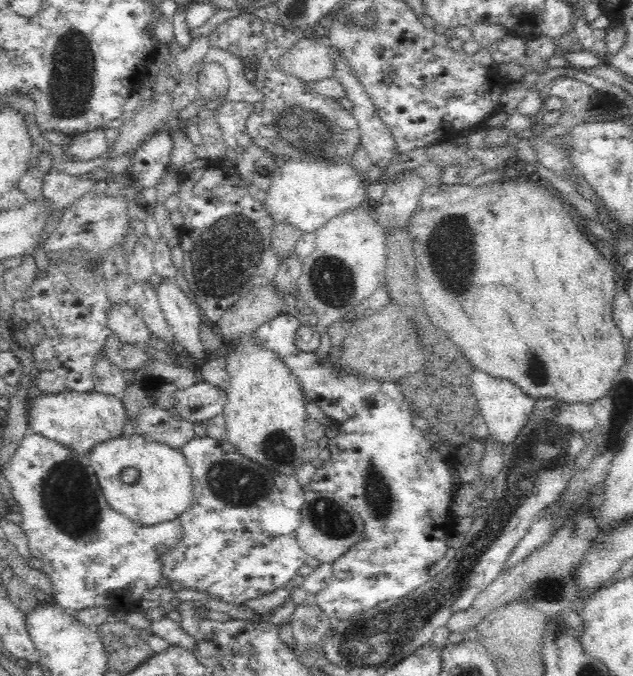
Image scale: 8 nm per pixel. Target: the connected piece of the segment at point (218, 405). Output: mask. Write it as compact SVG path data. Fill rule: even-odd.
M204 382L194 383L172 395L172 412L193 423L210 422L214 416L223 414L227 404L226 390Z

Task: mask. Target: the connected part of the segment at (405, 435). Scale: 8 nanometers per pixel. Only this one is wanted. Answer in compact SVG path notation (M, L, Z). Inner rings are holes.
M284 312L259 326L253 332L253 340L260 348L270 350L284 361L298 379L306 400L318 405L326 416L326 422L340 430L327 444L329 460L316 468L308 486L316 492L334 494L354 508L364 521L365 537L331 564L331 581L311 599L330 619L346 620L376 607L380 602L405 596L431 579L428 567L445 557L449 548L448 536L455 534L450 507L461 484L454 461L440 457L437 444L427 440L424 432L412 425L416 413L406 402L397 382L364 380L357 373L341 368L337 360L332 362L328 356L319 360L314 352L300 350L295 345L298 325L297 316Z

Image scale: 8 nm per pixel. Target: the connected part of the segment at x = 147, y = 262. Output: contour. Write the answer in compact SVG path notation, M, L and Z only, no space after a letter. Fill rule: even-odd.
M147 234L138 238L127 260L129 275L134 284L150 282L154 276L154 252L155 242Z

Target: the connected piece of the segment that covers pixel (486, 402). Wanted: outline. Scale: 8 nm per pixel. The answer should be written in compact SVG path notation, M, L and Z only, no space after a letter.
M475 369L470 375L471 388L479 404L479 412L483 415L487 423L489 438L499 446L508 446L518 432L526 426L532 408L534 408L535 400L530 399L524 390L511 380L502 380L488 376L480 369Z

